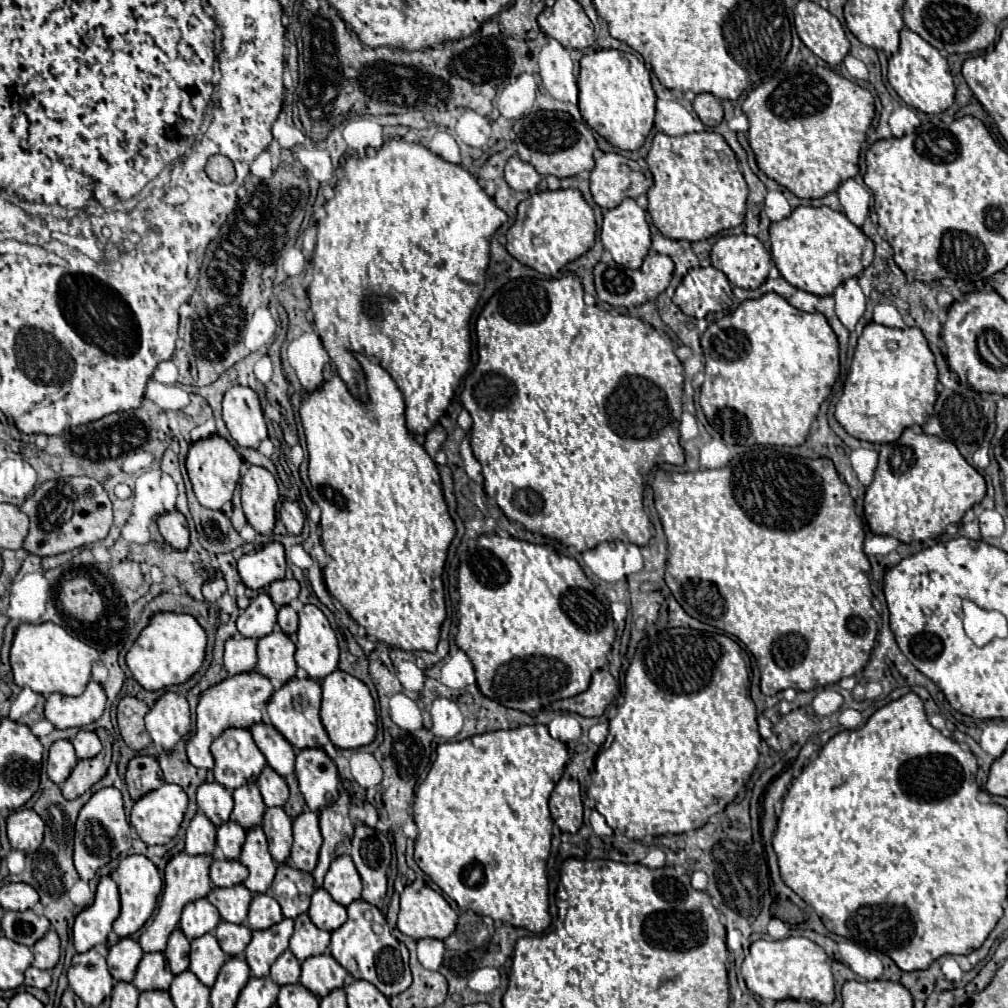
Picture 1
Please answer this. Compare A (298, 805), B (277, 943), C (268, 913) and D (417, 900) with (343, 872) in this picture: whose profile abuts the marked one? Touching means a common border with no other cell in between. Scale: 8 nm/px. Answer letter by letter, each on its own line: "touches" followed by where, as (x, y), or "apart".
A: apart
B: apart
C: apart
D: apart

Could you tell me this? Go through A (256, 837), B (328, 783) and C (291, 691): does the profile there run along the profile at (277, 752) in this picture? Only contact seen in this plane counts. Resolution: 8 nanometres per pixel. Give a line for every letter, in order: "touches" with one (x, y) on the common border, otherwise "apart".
A: apart
B: touches (294, 761)
C: touches (282, 735)

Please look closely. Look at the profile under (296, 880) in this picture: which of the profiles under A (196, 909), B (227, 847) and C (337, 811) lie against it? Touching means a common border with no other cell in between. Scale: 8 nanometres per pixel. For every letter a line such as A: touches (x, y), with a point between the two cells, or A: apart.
A: apart
B: apart
C: touches (313, 880)

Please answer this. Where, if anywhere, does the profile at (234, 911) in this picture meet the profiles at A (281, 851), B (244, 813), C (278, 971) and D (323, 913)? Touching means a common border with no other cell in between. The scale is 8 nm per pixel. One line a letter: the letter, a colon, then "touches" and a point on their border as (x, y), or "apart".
A: apart
B: apart
C: apart
D: apart

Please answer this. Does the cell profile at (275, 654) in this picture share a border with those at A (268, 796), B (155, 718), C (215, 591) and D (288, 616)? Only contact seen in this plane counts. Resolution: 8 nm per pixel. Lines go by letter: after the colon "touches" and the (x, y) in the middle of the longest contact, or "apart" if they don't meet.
A: apart
B: apart
C: apart
D: touches (284, 633)

